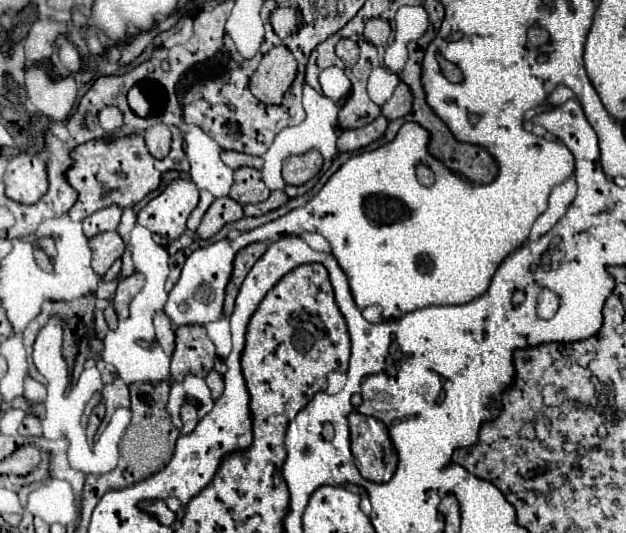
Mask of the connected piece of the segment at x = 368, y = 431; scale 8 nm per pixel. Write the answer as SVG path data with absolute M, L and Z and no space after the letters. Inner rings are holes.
M353 411L349 429L351 451L361 475L373 483L387 483L397 469L397 451L385 423Z

